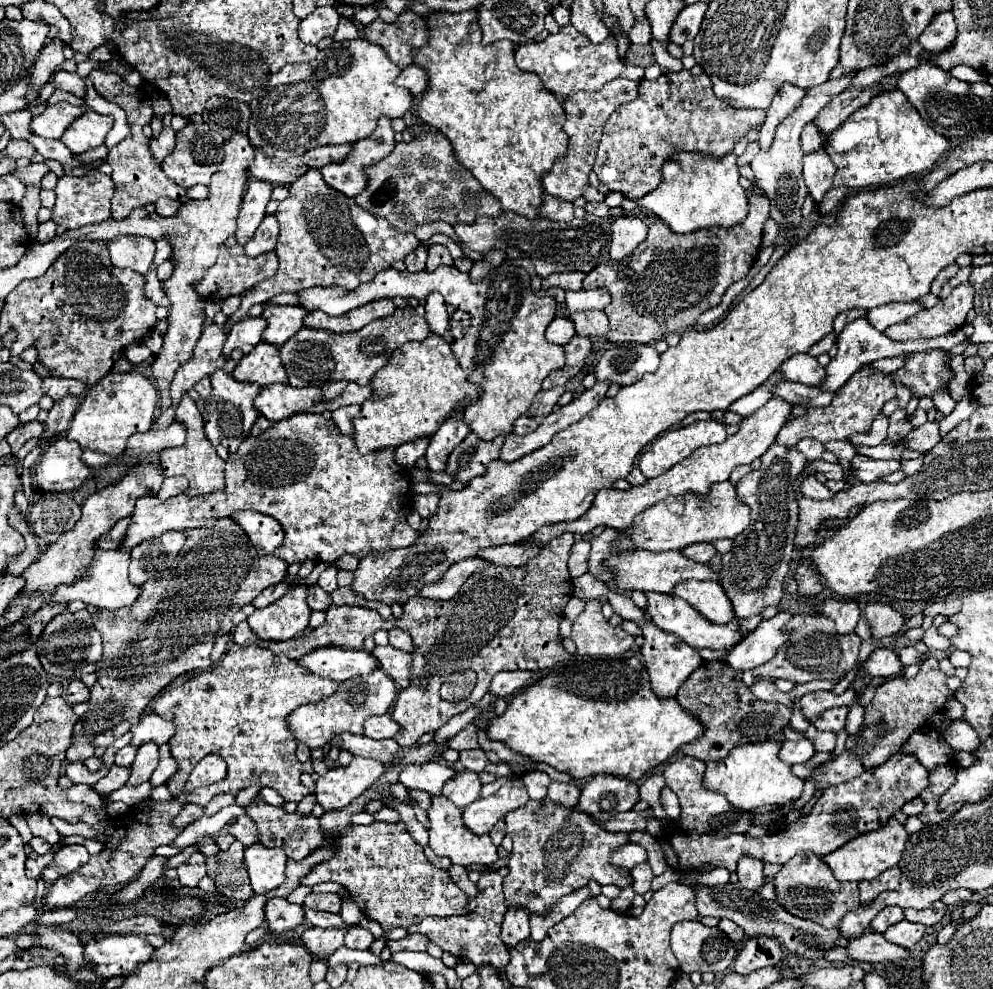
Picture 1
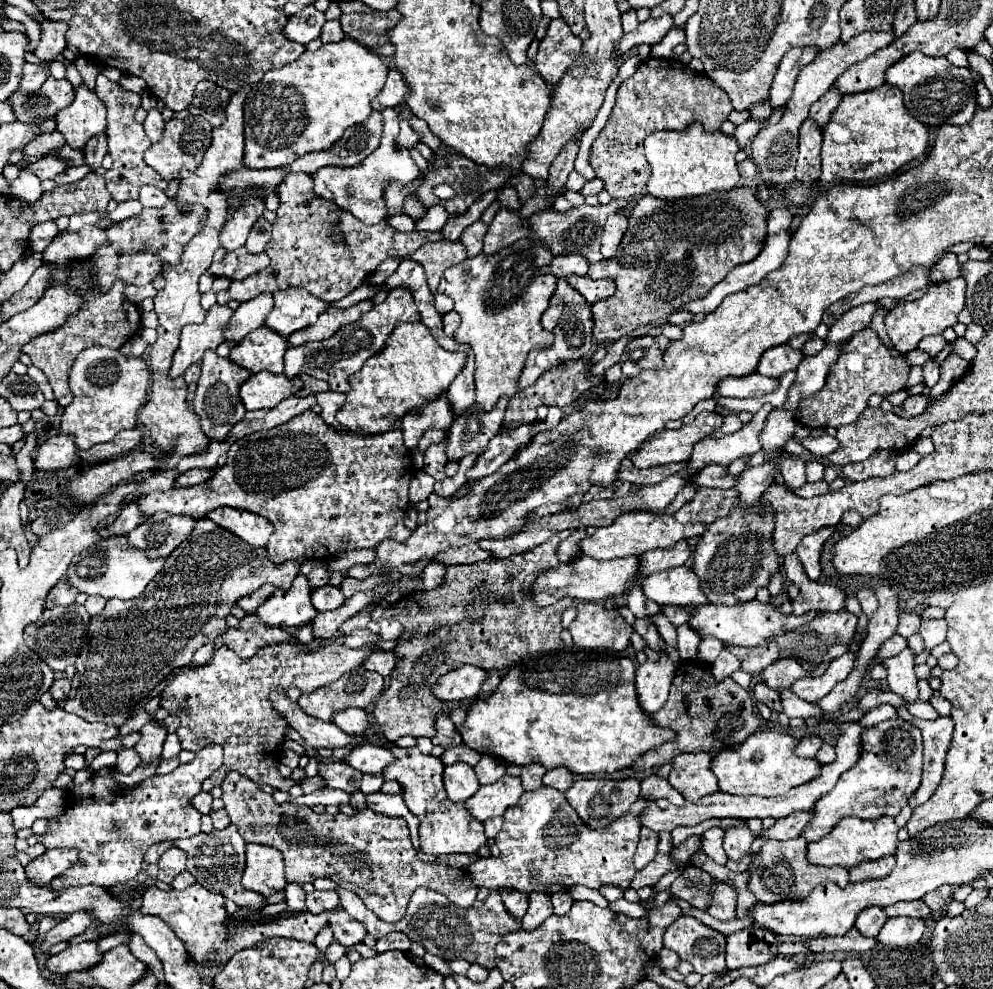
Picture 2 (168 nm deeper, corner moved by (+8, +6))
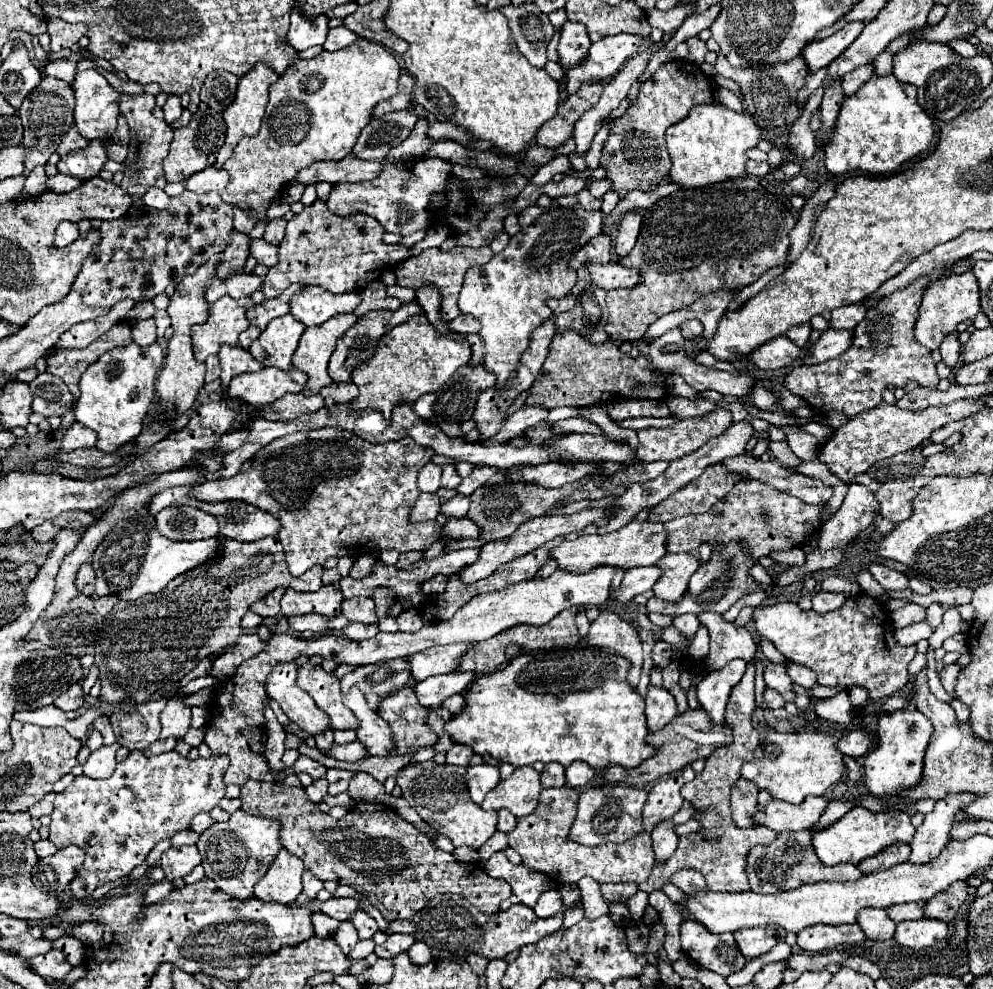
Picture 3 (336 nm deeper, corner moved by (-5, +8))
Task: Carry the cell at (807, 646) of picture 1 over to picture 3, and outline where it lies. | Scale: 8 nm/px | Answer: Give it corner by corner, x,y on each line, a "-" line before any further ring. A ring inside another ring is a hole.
704,613
698,615
698,619
710,631
710,653
704,661
708,671
718,671
736,657
744,661
752,661
756,657
758,641
748,629
726,623
718,613

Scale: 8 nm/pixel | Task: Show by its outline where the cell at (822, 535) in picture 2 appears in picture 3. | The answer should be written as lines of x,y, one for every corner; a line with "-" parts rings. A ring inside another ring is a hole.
850,483
848,495
842,507
820,529
818,549
820,551
844,549
872,523
878,511
880,511
880,505
872,495
872,491
868,491
860,483

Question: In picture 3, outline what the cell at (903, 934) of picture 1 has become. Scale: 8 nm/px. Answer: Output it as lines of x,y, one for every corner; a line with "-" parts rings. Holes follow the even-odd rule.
918,919
902,921
896,925
894,939
910,949
924,949
940,941
948,931
948,925
938,919

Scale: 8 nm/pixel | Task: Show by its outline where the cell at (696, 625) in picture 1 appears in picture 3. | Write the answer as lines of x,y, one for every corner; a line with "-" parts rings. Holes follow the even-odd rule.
866,593
850,597
840,609
824,615
812,609
804,611
790,601
760,605
754,607
750,627
756,637
772,641
786,659
816,671
820,685
838,685
844,691
862,685
868,689
872,701
878,703
910,681
906,667
916,655
916,647
902,647
896,643
884,603

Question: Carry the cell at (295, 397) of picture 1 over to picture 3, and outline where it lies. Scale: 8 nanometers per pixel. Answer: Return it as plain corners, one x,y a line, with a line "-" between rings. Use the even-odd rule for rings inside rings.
264,367
258,373
242,373
234,377
228,395
244,399
254,407
266,407
286,393
300,393
306,381
308,375
298,369
282,371
278,367

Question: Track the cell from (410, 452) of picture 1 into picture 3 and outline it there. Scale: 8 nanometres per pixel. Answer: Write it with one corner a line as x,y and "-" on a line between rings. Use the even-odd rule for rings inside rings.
470,363
466,367
460,367
454,377
450,381
446,381
442,385
442,389
438,389
436,393
428,393
422,395
416,403
414,403
414,411
416,415
420,415
424,421
432,421
432,423
442,423
442,421
452,421
452,423
462,423
468,421
472,417
474,405
476,405
476,397
494,387
496,377
488,371
484,371
484,367
472,367

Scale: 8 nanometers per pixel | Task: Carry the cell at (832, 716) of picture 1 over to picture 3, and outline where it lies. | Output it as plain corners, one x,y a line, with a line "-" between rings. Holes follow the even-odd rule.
768,663
766,669
764,669
764,681
766,681
766,687
776,689
786,701
794,701
794,697
796,697
794,681
786,675
786,667
784,665

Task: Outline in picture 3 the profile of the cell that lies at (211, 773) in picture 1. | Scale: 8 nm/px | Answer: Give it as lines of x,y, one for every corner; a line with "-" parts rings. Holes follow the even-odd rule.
130,751
130,755
116,765
112,777
90,779
80,775
68,789
56,793
48,839
57,849
72,844
86,849
86,863
70,883
72,895
86,899
96,887
126,877
146,859
158,841
190,829
194,815
212,811
224,797
222,775
228,763
230,759
226,759
226,755
190,761
174,751
156,757

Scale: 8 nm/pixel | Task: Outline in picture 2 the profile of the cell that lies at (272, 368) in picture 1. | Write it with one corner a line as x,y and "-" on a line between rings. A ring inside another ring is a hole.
259,327
255,331
251,331
241,343
237,343
233,349
231,349
231,355
229,359
245,369
249,369
251,373
257,373
257,371
271,371
271,373
283,373
283,355
287,351
287,339
283,335
279,335
277,331
269,329
269,327

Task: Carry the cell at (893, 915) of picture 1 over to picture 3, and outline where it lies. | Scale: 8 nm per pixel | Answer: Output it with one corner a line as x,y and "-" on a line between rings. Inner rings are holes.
864,907
858,913
858,925
866,933
866,937
874,941
892,939
896,929
894,921
886,915
886,909
872,909
872,907

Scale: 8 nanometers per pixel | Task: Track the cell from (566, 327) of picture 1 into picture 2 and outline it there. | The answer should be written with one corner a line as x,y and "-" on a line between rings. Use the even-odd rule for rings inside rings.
564,304
549,306
549,309
543,313
543,319
541,319
541,321
543,321
543,329
553,331
553,329
555,329
555,325
557,325
557,321
559,321
562,316
564,308
-
557,311
559,311
559,313
557,313

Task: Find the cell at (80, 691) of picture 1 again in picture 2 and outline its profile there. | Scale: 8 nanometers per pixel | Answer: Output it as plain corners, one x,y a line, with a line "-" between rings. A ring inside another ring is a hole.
57,679
53,685
51,685
51,697
53,697
53,701
63,701
63,699
67,699
67,695
69,695
69,689
71,689
71,681
69,679

